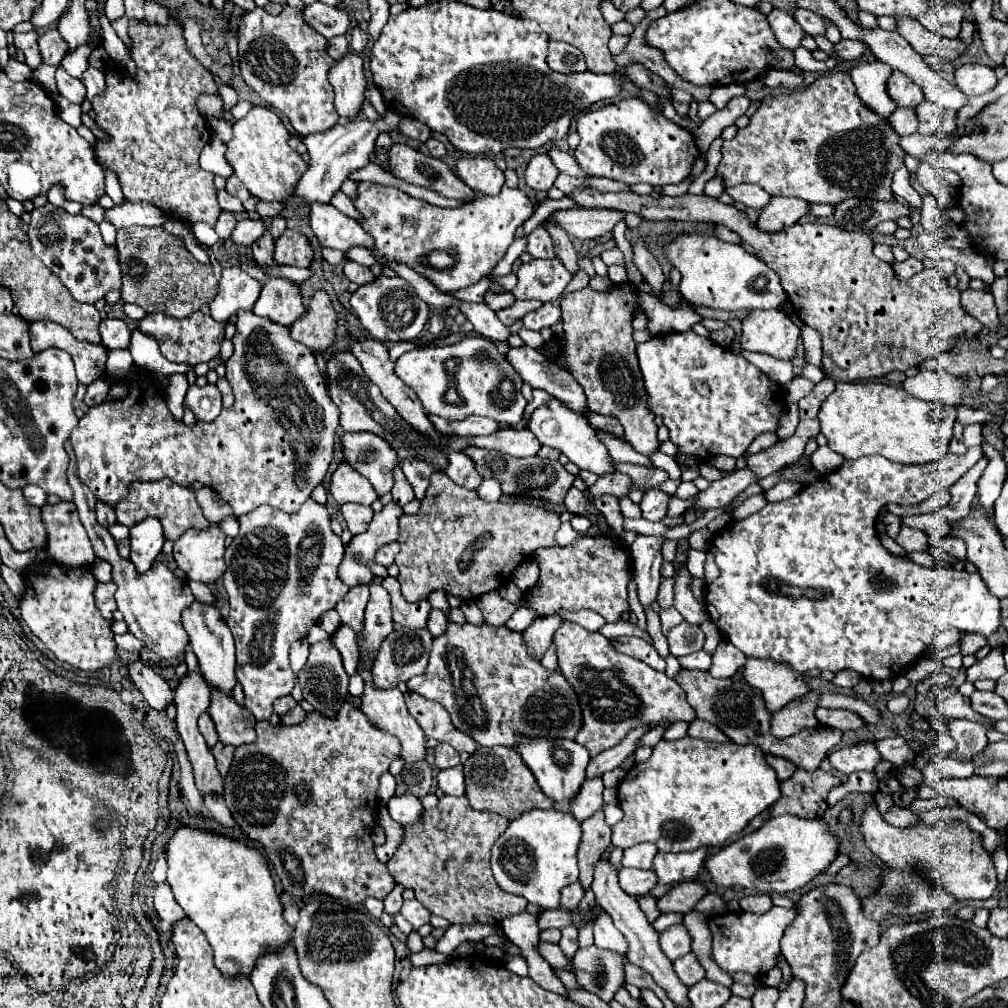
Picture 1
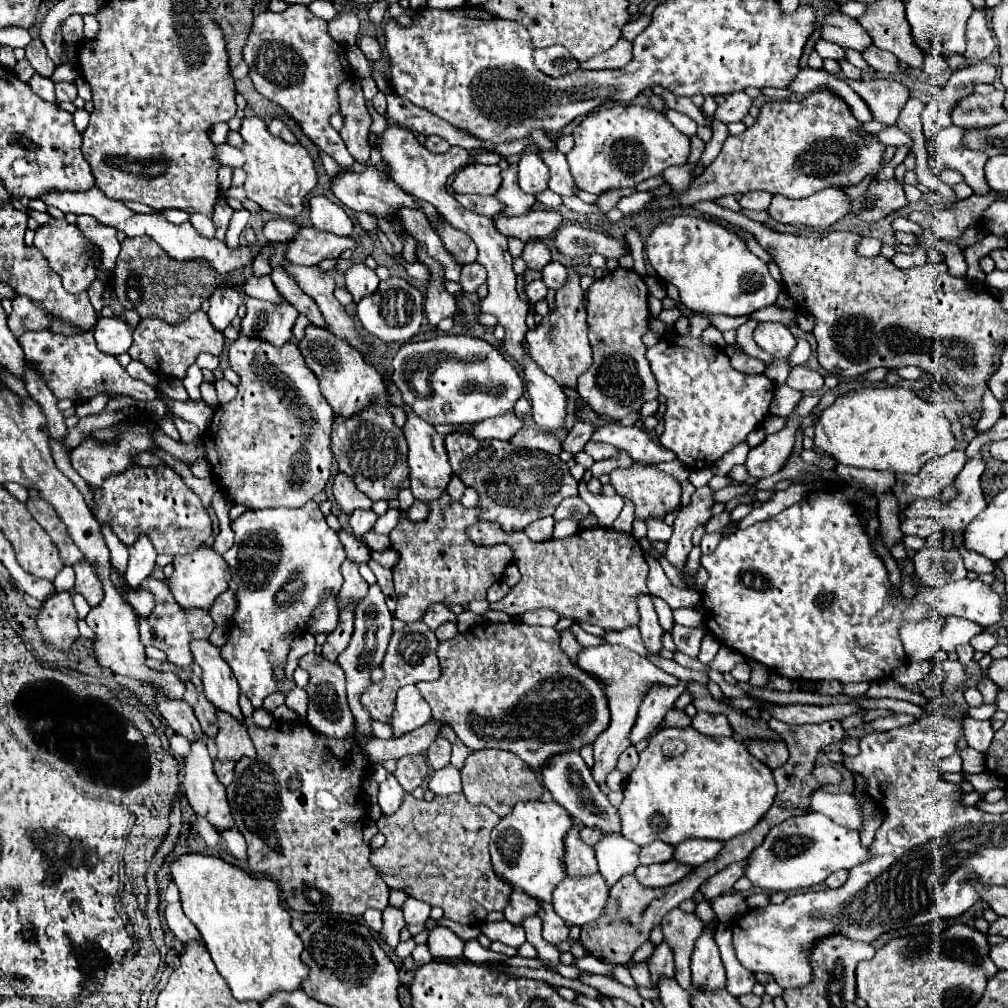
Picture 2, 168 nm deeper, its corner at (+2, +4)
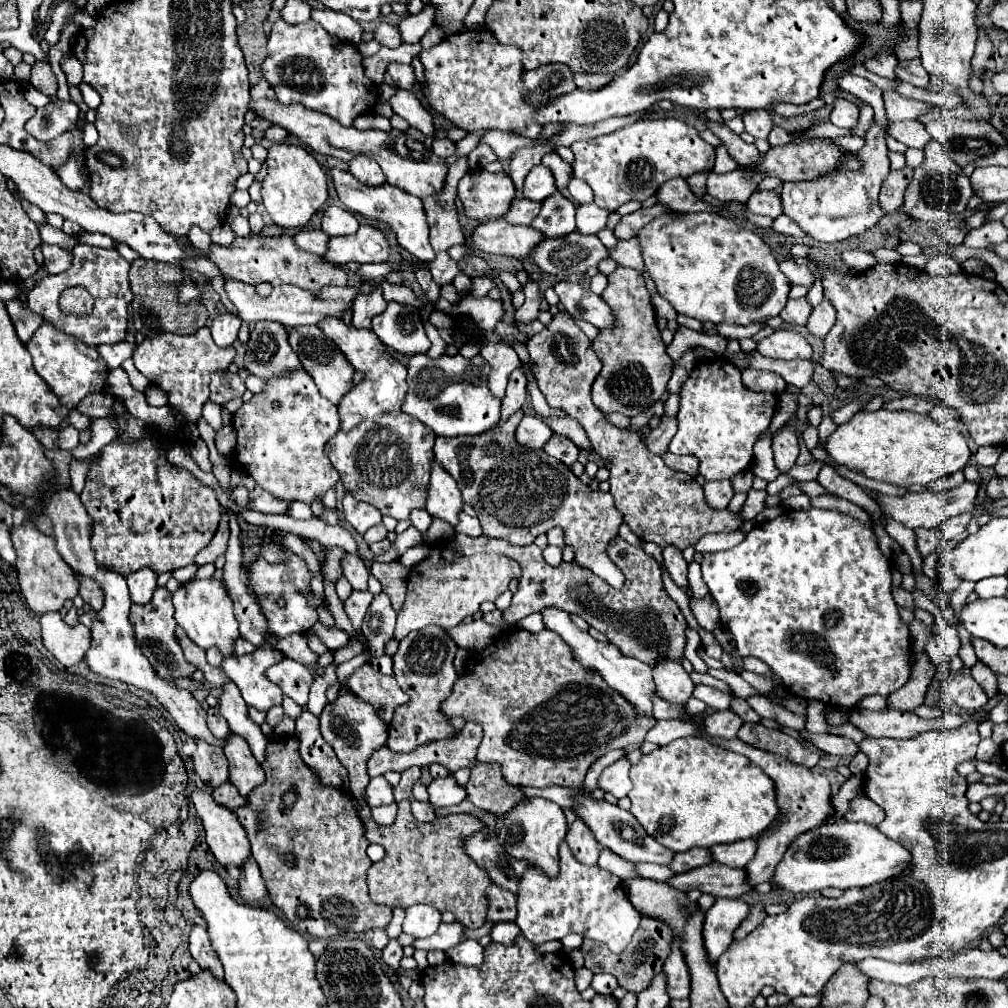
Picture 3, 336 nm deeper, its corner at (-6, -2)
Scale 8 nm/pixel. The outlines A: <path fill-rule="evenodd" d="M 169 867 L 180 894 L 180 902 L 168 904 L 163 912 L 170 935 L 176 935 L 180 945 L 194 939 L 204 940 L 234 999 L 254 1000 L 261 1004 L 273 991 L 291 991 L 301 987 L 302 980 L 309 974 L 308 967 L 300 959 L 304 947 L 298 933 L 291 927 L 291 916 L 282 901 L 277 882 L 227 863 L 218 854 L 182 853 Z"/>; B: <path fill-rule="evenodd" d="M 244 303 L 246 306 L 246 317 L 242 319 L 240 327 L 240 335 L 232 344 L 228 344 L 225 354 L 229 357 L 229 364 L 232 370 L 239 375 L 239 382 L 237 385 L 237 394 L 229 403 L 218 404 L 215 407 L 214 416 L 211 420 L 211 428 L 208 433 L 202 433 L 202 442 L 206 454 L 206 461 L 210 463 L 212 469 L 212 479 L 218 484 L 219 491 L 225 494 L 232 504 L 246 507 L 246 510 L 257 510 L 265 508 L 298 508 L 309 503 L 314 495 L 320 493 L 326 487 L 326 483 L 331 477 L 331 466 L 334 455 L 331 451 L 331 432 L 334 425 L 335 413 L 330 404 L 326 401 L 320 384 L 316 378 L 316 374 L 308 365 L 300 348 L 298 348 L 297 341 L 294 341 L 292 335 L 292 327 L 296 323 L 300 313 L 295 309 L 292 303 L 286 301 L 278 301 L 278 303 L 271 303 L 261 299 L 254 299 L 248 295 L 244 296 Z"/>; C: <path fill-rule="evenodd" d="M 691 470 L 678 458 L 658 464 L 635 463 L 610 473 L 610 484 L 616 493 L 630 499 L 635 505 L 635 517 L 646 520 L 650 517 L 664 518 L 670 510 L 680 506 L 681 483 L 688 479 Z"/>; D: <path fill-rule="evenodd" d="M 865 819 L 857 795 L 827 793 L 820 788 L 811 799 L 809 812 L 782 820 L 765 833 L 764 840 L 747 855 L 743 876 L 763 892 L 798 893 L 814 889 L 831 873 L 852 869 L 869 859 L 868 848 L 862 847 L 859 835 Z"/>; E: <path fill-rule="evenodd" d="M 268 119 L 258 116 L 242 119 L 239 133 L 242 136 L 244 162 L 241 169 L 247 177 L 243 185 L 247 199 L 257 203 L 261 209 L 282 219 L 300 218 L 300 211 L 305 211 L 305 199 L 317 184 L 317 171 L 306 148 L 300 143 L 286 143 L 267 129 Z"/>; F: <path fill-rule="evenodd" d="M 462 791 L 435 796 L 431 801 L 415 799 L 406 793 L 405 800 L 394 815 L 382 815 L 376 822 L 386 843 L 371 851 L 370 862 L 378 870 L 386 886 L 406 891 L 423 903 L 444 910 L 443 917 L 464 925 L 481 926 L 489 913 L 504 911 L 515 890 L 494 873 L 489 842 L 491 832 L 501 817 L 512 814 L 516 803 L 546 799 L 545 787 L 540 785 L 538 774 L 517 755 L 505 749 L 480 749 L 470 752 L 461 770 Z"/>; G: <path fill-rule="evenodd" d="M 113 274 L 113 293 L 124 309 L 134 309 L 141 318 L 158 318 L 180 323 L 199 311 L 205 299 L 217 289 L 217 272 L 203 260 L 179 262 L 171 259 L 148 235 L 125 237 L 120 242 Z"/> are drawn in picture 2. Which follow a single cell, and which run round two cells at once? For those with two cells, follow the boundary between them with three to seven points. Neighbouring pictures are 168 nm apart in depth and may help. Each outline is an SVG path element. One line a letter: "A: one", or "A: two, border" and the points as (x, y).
A: two, border (180, 902), (181, 909), (197, 929), (201, 938)
B: two, border (240, 330), (246, 335), (264, 338), (277, 345), (288, 340), (293, 341)
C: two, border (651, 465), (673, 476), (680, 483)
D: two, border (810, 811), (820, 811), (837, 824), (846, 826), (859, 833)
E: one
F: two, border (461, 791), (469, 802), (472, 804), (484, 804), (500, 817)
G: one

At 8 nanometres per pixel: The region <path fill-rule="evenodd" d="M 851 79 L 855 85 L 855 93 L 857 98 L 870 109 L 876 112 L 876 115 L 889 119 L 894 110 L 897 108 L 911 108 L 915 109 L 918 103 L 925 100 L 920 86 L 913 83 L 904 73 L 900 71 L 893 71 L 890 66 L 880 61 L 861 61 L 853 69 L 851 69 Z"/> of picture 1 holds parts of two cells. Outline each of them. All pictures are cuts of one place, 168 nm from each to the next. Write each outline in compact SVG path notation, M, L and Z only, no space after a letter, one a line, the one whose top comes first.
M877 60L861 61L850 72L857 98L870 111L887 120L897 109L886 91L887 79L892 73L890 66Z
M893 71L888 76L886 83L886 91L893 103L896 103L896 108L911 108L915 109L918 103L925 100L920 86L913 83L904 73Z

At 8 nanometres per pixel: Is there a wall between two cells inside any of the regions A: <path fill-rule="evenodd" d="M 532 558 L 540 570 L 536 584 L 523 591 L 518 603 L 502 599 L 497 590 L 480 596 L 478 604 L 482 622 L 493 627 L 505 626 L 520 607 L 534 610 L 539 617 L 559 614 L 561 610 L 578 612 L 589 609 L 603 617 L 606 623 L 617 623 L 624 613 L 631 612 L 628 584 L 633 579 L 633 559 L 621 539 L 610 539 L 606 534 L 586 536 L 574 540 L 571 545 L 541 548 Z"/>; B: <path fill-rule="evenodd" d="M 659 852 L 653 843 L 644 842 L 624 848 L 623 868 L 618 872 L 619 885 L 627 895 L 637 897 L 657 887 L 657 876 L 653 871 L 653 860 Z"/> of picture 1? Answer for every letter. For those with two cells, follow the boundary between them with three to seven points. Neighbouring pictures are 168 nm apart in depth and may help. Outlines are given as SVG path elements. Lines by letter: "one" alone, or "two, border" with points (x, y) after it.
A: one
B: two, border (623, 867), (638, 868), (652, 870)

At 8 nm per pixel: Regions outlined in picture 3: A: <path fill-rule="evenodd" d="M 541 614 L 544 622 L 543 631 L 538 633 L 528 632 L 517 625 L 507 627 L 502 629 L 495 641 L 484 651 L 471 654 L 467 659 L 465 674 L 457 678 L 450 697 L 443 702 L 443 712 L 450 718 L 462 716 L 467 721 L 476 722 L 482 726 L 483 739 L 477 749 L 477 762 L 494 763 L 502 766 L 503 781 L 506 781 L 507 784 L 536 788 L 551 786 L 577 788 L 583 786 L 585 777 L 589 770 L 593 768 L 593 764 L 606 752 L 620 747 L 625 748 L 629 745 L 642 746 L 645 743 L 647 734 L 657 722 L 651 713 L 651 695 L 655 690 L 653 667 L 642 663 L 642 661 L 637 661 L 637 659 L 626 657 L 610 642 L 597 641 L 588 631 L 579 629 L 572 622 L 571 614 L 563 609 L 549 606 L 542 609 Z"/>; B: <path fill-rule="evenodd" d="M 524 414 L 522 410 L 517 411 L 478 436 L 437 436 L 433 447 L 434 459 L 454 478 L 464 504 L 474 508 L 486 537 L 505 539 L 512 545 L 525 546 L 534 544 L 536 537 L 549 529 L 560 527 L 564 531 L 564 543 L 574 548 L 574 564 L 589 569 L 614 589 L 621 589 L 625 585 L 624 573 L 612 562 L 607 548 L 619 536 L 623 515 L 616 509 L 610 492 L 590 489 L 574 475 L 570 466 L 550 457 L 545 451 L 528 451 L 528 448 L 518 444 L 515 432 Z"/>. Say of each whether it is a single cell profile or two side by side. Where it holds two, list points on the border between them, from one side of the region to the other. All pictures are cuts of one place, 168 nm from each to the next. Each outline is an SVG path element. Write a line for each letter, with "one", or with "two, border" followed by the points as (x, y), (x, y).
A: two, border (544, 629), (552, 631), (579, 663), (594, 670), (639, 712), (652, 717)
B: one

